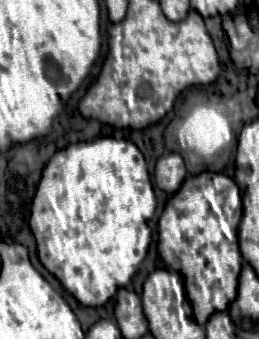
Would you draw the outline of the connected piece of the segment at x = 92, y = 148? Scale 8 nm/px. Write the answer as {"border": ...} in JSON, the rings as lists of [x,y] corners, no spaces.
{"border":[[[97,138],[69,146],[49,160],[33,198],[29,226],[37,242],[41,264],[83,306],[99,308],[107,300],[111,300],[119,288],[131,282],[141,262],[145,260],[153,236],[151,218],[155,214],[155,208],[155,192],[145,166],[145,158],[139,148],[129,140]]]}

